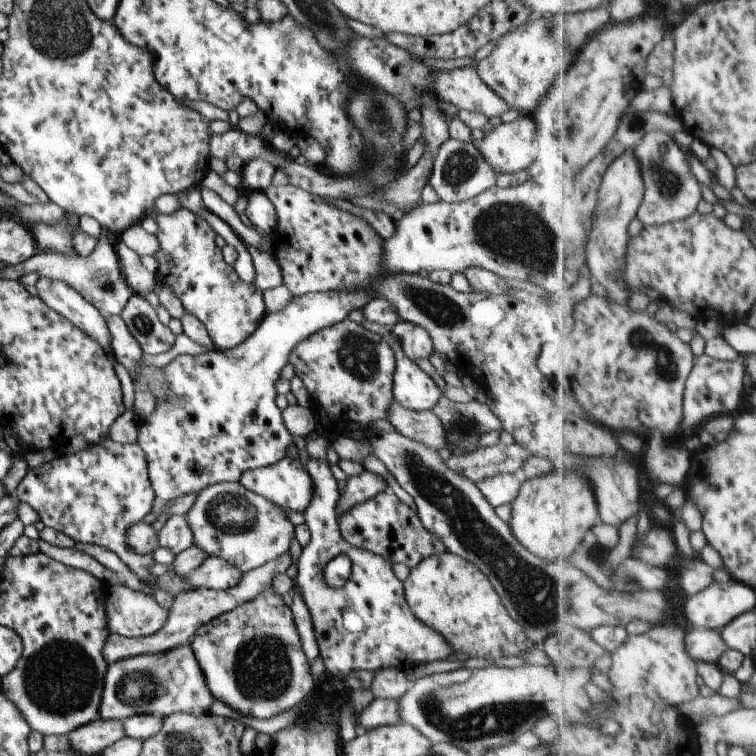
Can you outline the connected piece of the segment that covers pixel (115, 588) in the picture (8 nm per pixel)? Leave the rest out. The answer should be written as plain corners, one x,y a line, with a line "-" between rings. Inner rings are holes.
109,585
106,591
108,591
108,598
104,608
106,608
106,624
111,634
142,638
152,636
166,626
168,609
158,604
153,596
130,590
124,585

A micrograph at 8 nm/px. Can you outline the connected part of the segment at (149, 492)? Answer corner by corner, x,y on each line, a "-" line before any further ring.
108,438
100,444
89,444
88,448
74,454
56,454
46,464
27,469
24,478
16,486
14,496
32,506
46,527
63,532
75,542
88,542
115,552
142,582
150,582
150,578
153,578
150,576
150,564
156,562
153,554
138,556
122,542
128,522
141,520
150,514
153,504
157,502
149,479
146,455
138,443
119,443

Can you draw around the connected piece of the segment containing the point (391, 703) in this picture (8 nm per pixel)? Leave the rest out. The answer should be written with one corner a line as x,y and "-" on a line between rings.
375,698
370,706
367,706
360,716
358,716
357,724
359,731
372,730
379,726
390,726
400,720
398,716
398,699
382,700

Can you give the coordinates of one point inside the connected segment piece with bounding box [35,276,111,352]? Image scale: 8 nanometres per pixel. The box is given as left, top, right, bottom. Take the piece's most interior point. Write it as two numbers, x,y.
66,301

